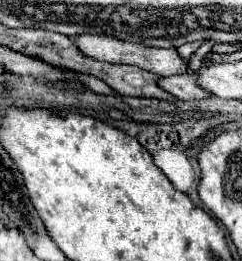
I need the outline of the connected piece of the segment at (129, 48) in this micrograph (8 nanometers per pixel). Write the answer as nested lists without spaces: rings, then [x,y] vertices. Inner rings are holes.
[[[75,35],[75,45],[77,49],[87,55],[93,57],[97,61],[105,61],[105,63],[113,63],[113,65],[135,65],[139,69],[147,69],[149,73],[155,73],[159,77],[167,77],[167,75],[185,75],[189,73],[189,63],[177,53],[177,49],[161,49],[161,47],[145,47],[139,43],[127,43],[121,39],[115,39],[111,35]]]

